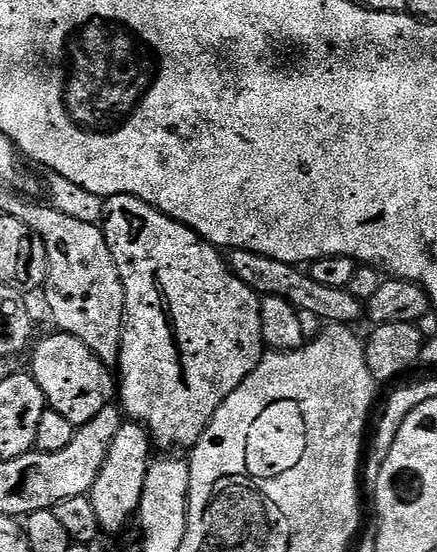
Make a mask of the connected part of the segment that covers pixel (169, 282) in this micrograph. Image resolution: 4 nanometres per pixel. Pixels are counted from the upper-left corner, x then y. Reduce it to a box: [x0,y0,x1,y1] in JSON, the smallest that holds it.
[101,194,265,447]

